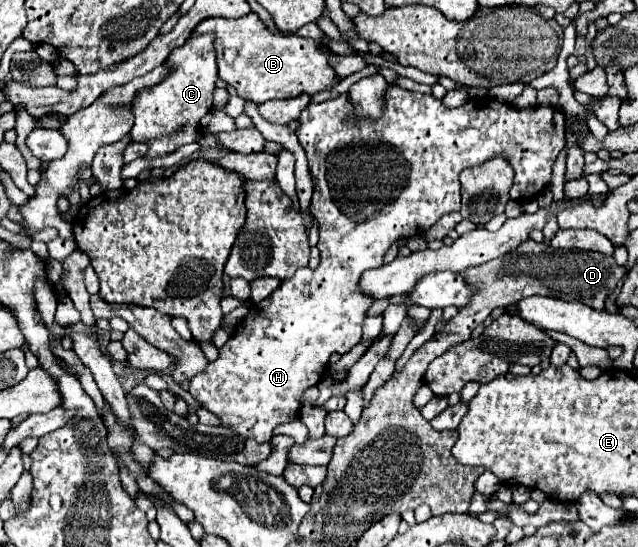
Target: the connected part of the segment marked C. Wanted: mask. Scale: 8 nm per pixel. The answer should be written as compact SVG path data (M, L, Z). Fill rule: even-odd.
M212 36L188 38L186 44L170 52L164 66L168 66L168 76L160 84L136 92L136 98L130 104L134 116L130 138L132 142L148 146L148 152L144 154L148 160L172 154L180 146L198 140L198 134L202 132L200 120L212 110L212 92L218 80Z

